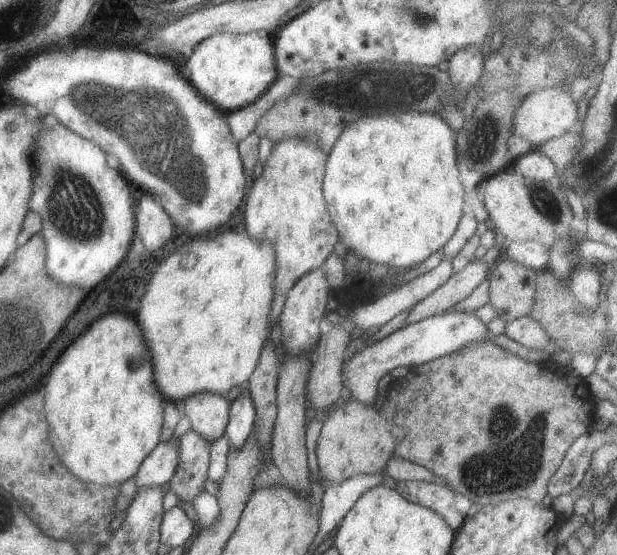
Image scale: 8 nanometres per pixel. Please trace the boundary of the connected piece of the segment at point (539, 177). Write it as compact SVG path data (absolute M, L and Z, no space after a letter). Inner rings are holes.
M531 148L513 164L513 171L537 182L556 181L559 171L555 163L539 148Z

